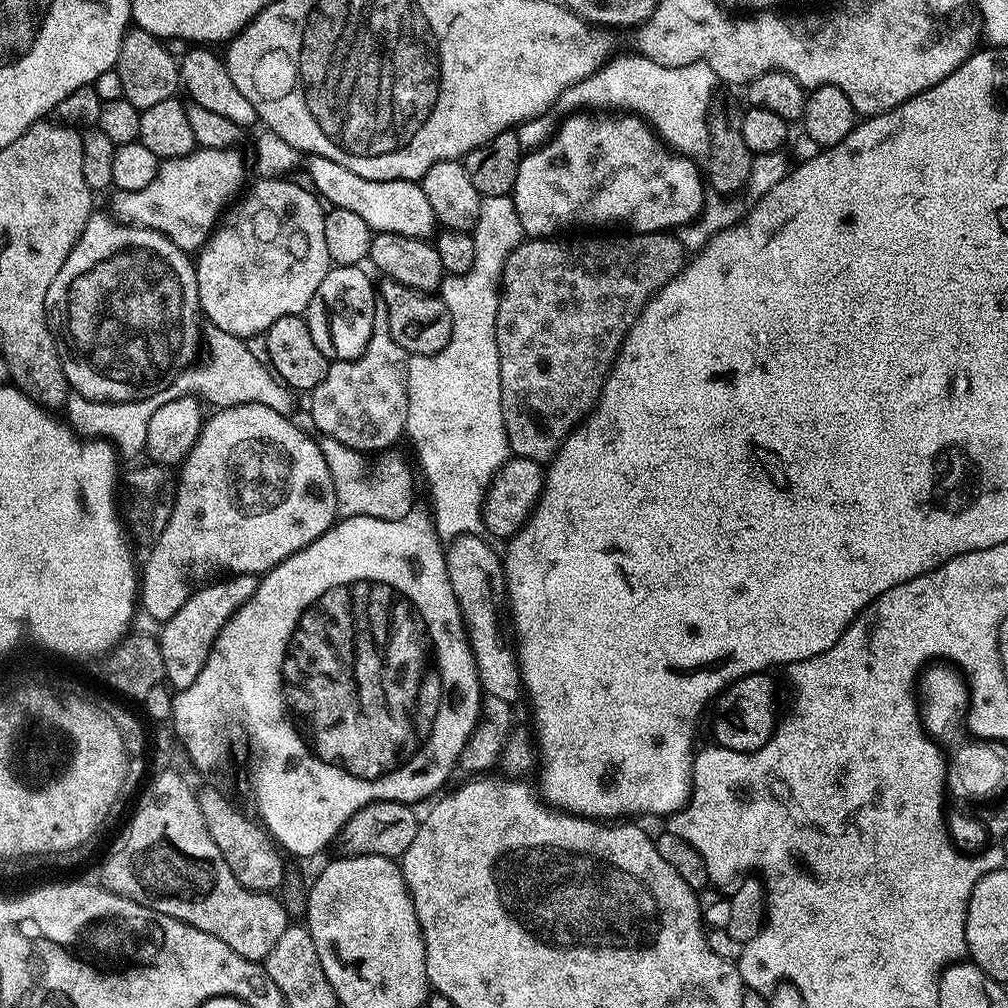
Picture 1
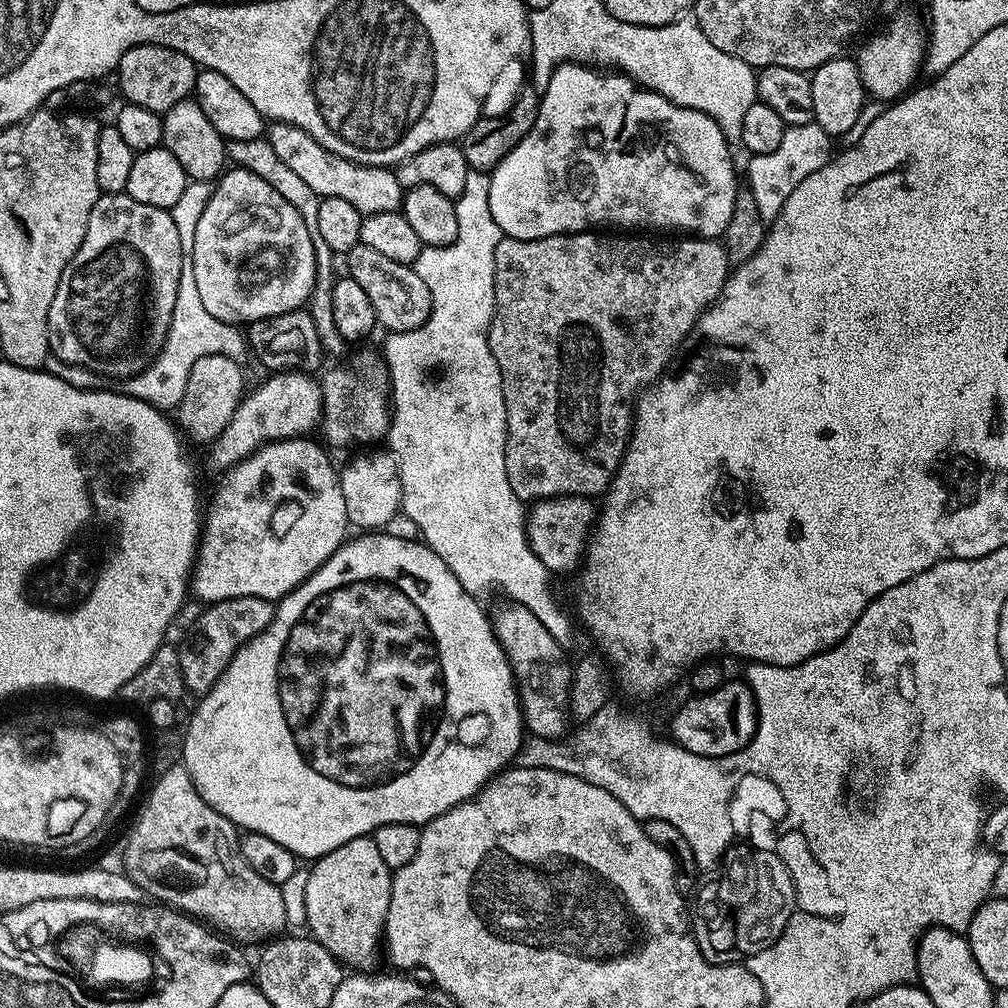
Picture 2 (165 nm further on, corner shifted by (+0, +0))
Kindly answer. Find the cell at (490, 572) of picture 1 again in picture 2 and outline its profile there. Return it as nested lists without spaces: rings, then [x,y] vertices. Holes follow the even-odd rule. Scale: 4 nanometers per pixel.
[[[504,602],[497,610],[496,616],[494,612],[490,621],[494,634],[510,662],[512,676],[516,679],[516,692],[520,695],[520,711],[524,714],[525,729],[531,735],[540,736],[543,740],[559,741],[559,736],[567,730],[568,724],[570,725],[566,713],[570,708],[570,689],[574,671],[573,665],[571,663],[568,665],[568,660],[560,649],[563,648],[561,641],[556,640],[554,634],[550,634],[550,630],[546,630],[546,626],[542,626],[542,622],[538,622],[538,618],[534,618],[534,614],[530,614],[530,610],[526,610],[521,604]]]

